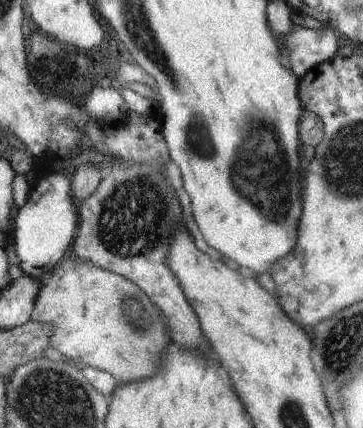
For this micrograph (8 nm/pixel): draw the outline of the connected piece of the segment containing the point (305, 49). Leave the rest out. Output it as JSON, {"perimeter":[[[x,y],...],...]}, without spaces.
{"perimeter":[[[293,25],[292,31],[285,36],[290,69],[300,80],[309,70],[321,62],[332,60],[338,55],[336,36],[333,29],[314,30],[301,25]]]}

